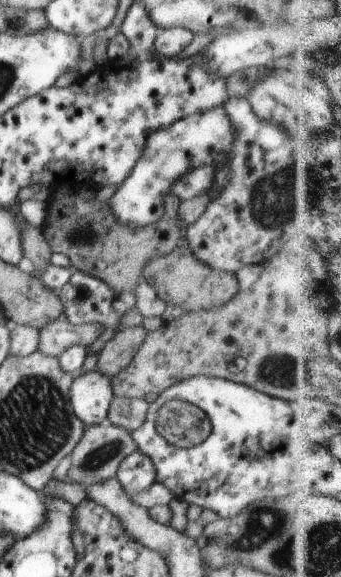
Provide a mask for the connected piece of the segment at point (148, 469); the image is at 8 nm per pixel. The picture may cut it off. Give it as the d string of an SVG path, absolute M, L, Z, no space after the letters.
M139 450L123 459L116 471L116 477L127 496L147 490L156 482L156 468L151 459Z

